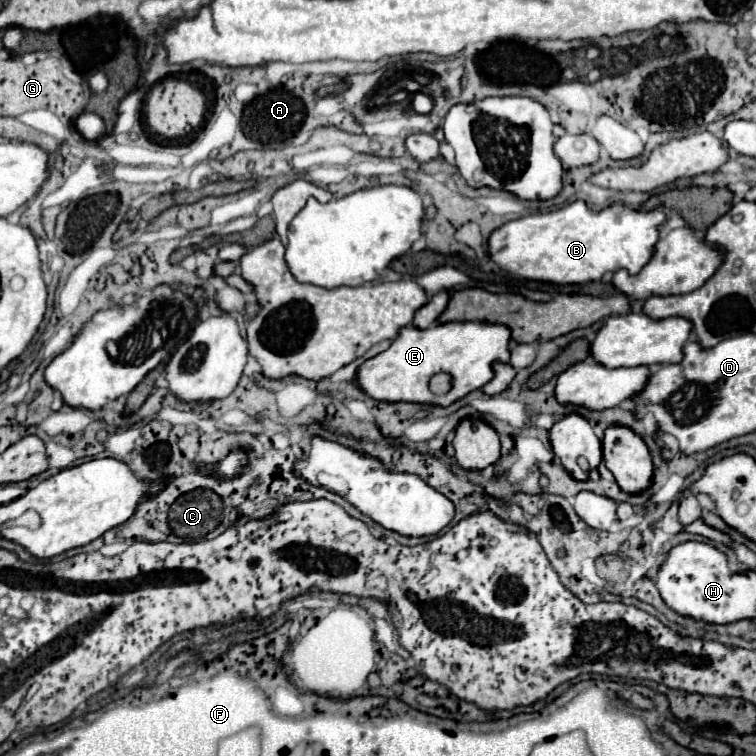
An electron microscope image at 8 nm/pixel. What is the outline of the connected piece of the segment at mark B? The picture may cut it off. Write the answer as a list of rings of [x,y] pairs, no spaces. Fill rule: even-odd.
[[[574,201],[558,211],[536,213],[528,217],[520,217],[516,221],[508,221],[498,227],[488,239],[490,259],[508,273],[514,273],[520,279],[546,281],[556,285],[576,285],[598,281],[608,271],[626,269],[628,273],[638,273],[652,257],[654,245],[658,241],[658,229],[664,223],[664,213],[660,209],[654,211],[638,211],[624,205],[610,205],[604,211],[590,211],[584,201]]]

